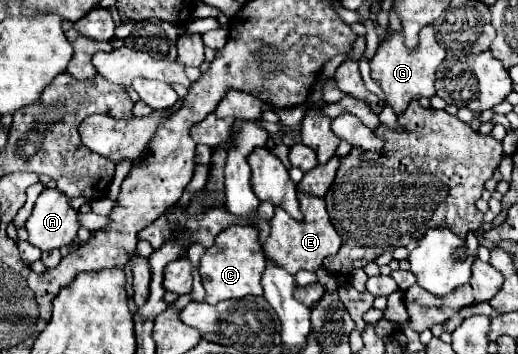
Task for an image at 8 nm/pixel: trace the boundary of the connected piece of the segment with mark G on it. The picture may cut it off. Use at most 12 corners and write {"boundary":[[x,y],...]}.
{"boundary":[[432,25],[408,51],[402,33],[380,43],[370,61],[396,115],[436,95],[446,51]]}

